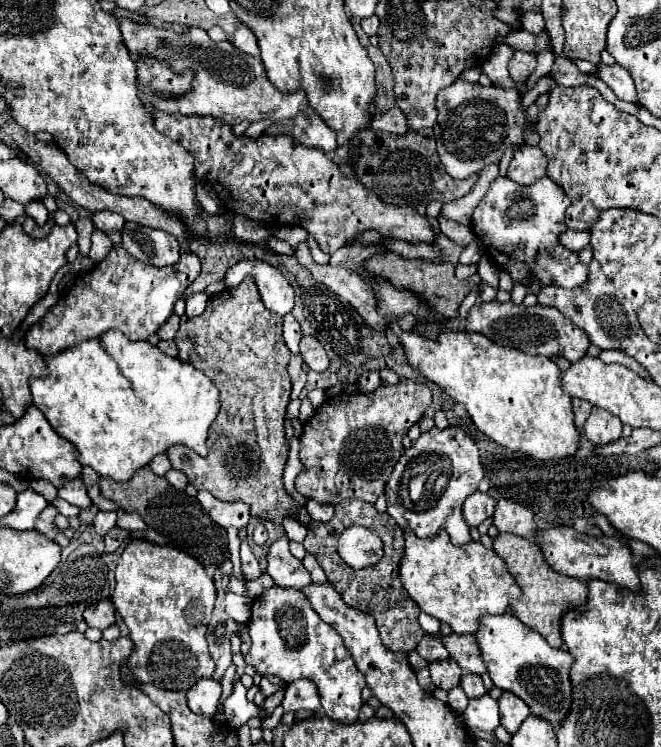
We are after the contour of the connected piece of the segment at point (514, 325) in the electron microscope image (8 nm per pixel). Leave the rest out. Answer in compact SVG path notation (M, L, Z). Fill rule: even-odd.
M478 301L468 313L466 331L484 333L488 339L492 339L498 345L516 347L530 355L546 355L546 357L560 355L560 357L566 357L570 363L580 361L586 355L586 349L590 345L588 335L582 329L578 329L570 319L566 319L558 309L542 307L542 305L524 307L512 301L508 303Z

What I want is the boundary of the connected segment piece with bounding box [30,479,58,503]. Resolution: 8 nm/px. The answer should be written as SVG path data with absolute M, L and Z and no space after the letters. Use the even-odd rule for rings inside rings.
M32 479L30 481L30 486L34 491L44 496L49 503L57 498L57 488L46 479Z

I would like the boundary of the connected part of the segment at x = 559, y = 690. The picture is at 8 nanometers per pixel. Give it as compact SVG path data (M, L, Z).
M510 613L482 617L474 639L480 647L480 655L494 685L502 691L512 691L530 707L534 715L558 727L570 709L568 671L574 661L572 655L564 649L550 647L540 633L536 633Z

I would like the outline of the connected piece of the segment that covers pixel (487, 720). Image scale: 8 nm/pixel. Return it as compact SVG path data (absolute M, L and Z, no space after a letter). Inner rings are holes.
M482 695L478 699L470 699L466 711L460 715L468 729L480 731L494 731L500 725L498 703L490 695Z

